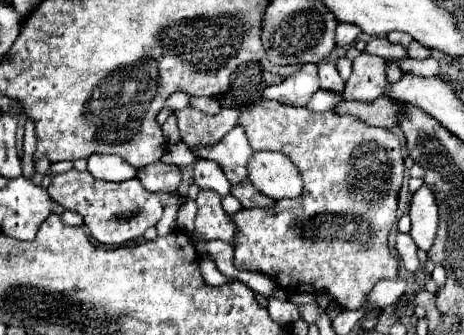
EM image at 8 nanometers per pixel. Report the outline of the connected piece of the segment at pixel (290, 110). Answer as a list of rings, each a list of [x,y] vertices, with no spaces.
[[[261,102],[253,108],[247,108],[241,116],[241,124],[247,130],[247,138],[249,144],[255,152],[259,150],[273,150],[273,152],[283,152],[291,158],[291,162],[297,166],[297,170],[303,176],[303,186],[305,192],[301,198],[293,198],[293,200],[279,200],[277,206],[273,210],[241,210],[237,216],[233,216],[233,222],[239,226],[239,238],[235,242],[235,264],[241,270],[255,270],[261,274],[267,274],[269,278],[273,278],[281,288],[285,290],[293,290],[293,294],[299,292],[321,292],[327,290],[331,294],[331,298],[341,304],[343,308],[355,310],[359,306],[365,304],[365,296],[371,292],[371,288],[375,286],[377,280],[381,278],[389,278],[393,280],[397,276],[397,258],[391,254],[389,246],[387,246],[387,236],[391,226],[397,220],[397,198],[399,198],[399,190],[401,190],[401,180],[403,180],[403,156],[401,156],[401,142],[397,140],[397,136],[385,128],[373,128],[367,126],[365,122],[361,122],[355,116],[341,116],[341,114],[333,114],[333,110],[329,112],[311,112],[309,108],[295,108],[295,106],[285,106],[279,102]]]

